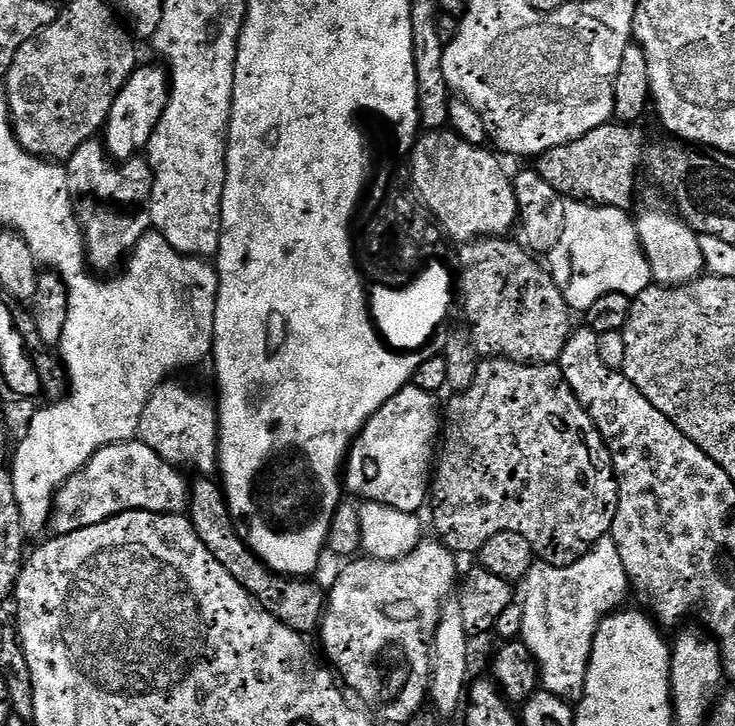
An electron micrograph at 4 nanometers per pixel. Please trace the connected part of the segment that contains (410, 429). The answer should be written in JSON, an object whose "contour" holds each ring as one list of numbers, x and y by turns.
{"contour":[[415,386,402,389,394,398,384,402,356,436,348,450,348,459,342,469,342,484,359,499,373,504,385,504,403,512,421,511,430,496,430,477,434,472,434,453,438,448,438,437,442,432,442,412,436,409,437,397,433,393]]}

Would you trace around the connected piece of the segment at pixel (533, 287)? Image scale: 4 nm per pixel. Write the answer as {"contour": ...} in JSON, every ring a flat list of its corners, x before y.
{"contour":[[481,237,479,240,467,241,459,248,460,256,456,258,457,265,460,269,460,294,462,297,462,310,466,312,468,324,466,324,468,331,471,334,474,342,475,350,482,358,503,358,512,360,517,364,555,364,559,361,562,350,565,349,566,342,569,341,570,336,574,331,574,323,572,324,572,311,567,304,565,297,561,290,555,284,547,267,542,267,535,261,537,260,528,250,519,242,512,242,505,237]]}

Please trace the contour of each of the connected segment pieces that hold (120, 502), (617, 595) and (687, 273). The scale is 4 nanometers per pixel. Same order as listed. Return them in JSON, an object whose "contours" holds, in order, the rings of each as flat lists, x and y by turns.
{"contours":[[[139,439,106,446,56,491,56,499,52,502,51,531,55,535,65,536,74,530,86,530,86,526,98,526,98,522,106,522,106,518,114,518,123,512,187,513,190,508,190,484,187,479,184,481,180,472,183,471,177,465,158,458,158,454,154,454,150,446,141,444]],[[606,535,592,545,581,560,568,564,565,568,555,568,554,565,543,562,533,563,524,586,524,617,520,636,539,668,539,683,543,691,549,692,551,696,561,696,563,700,579,702,584,693,584,679,588,673,588,659,592,653,596,628,605,616,617,611,623,605,620,603,630,596,626,566,622,566,618,546,612,541,611,535]],[[648,208,639,217,635,217,637,238,648,259,652,279,660,286,687,286,694,280,700,279,705,271,704,251,700,245,701,237,685,220,681,220,675,211,667,212,664,208]]]}

